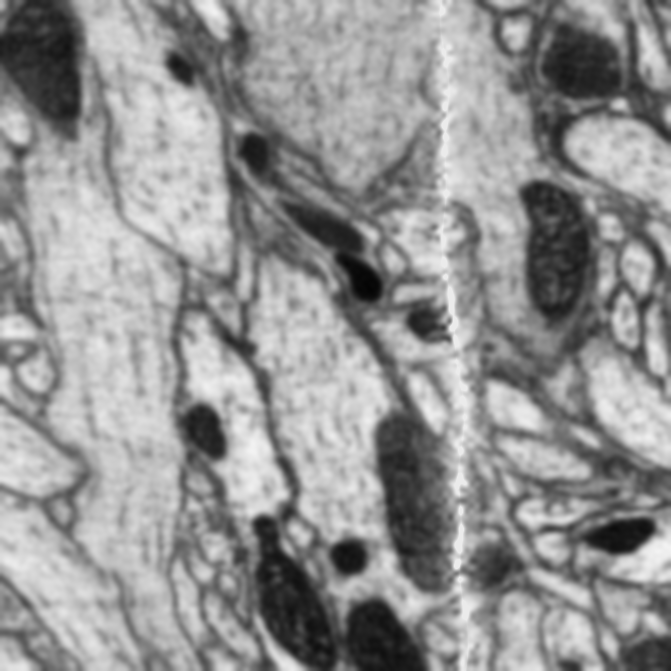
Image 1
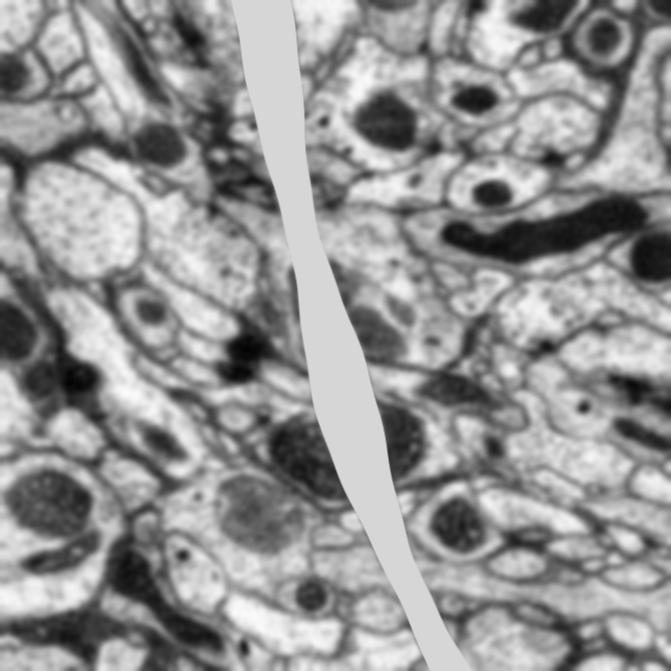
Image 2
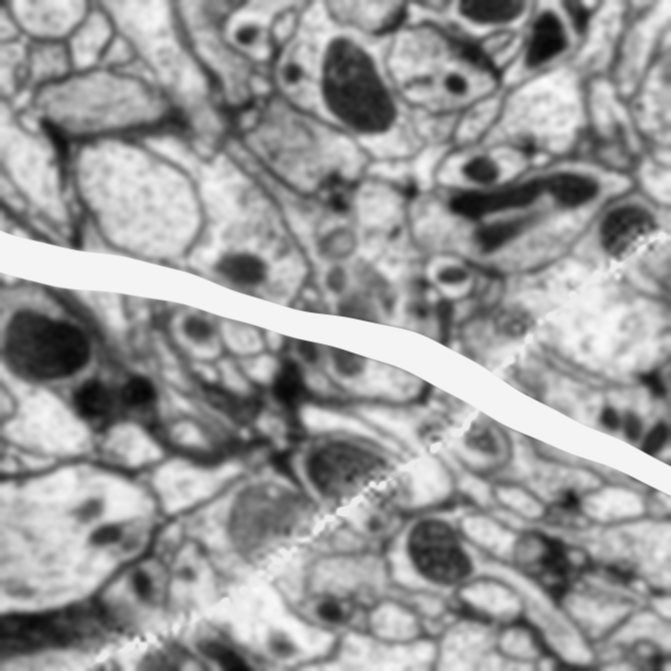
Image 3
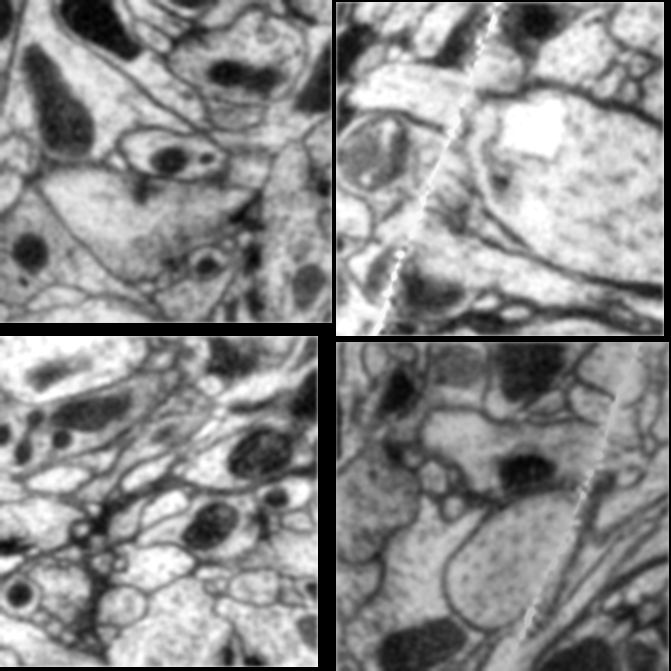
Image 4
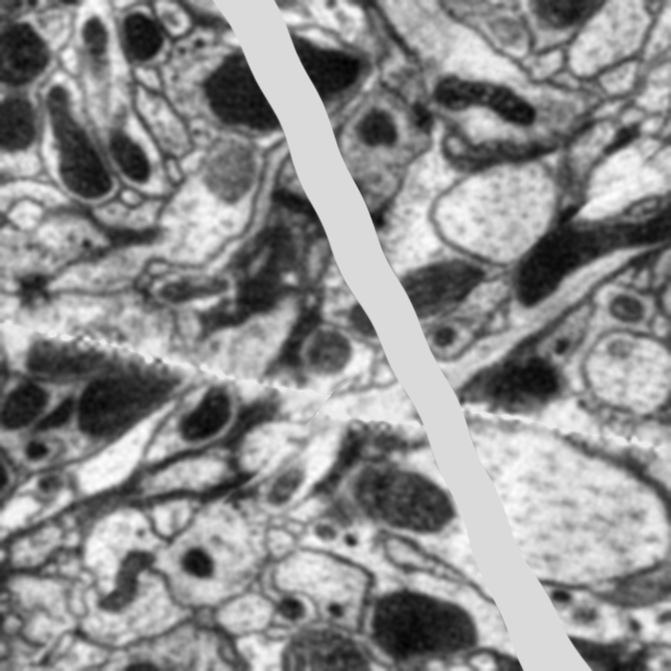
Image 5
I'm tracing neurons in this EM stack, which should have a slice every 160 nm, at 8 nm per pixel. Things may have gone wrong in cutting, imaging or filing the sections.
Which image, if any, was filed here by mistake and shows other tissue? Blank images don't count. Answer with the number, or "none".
1

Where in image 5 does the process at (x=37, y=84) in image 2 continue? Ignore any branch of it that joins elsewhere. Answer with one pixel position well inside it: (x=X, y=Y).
(x=660, y=80)

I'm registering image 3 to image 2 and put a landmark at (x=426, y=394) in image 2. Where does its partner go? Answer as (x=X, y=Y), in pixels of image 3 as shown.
(x=381, y=430)

